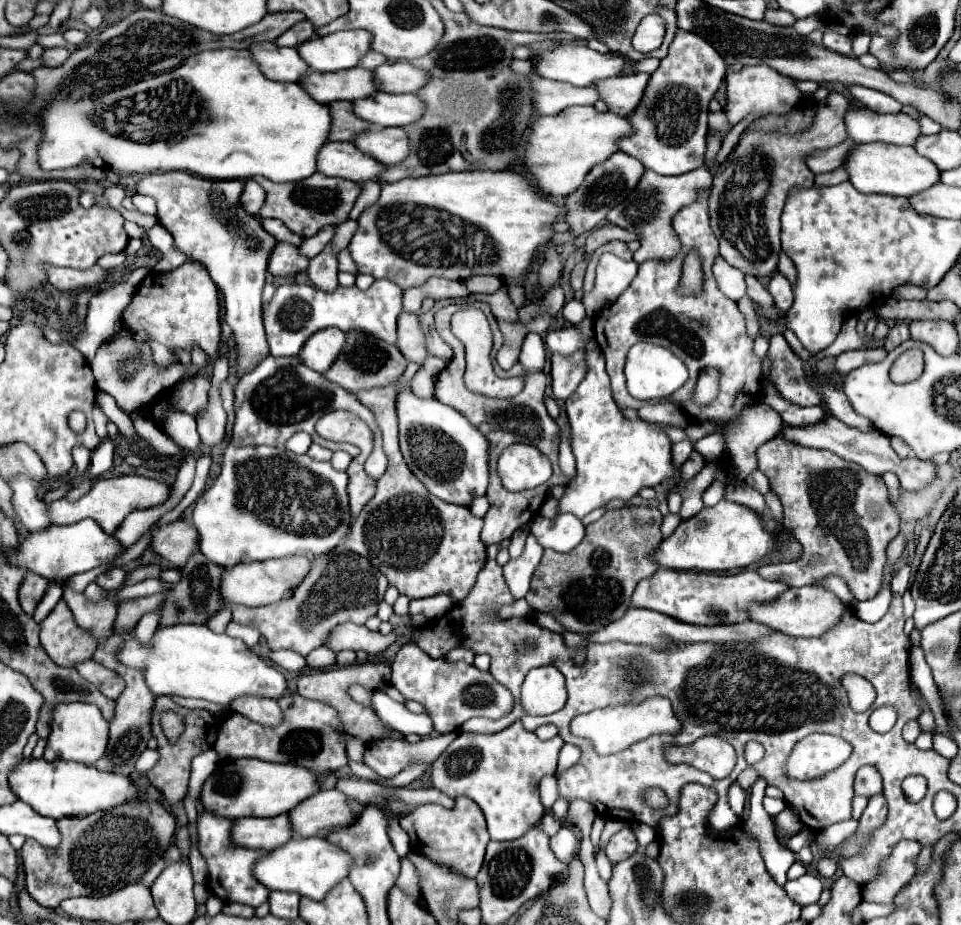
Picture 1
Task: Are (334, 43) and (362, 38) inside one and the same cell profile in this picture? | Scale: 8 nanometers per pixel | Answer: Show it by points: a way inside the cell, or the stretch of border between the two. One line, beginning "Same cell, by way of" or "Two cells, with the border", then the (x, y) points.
Same cell, by way of (348, 40)

